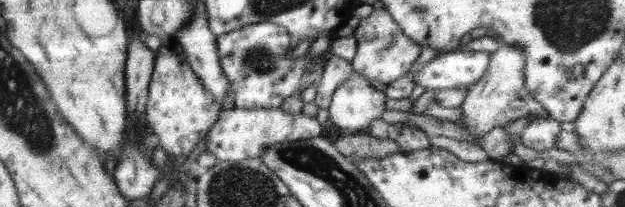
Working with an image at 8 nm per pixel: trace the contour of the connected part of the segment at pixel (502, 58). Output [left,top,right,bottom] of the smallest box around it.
[459,43,546,137]

